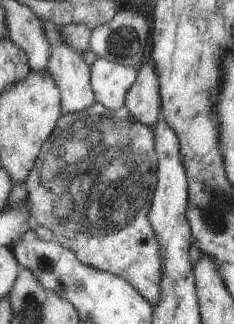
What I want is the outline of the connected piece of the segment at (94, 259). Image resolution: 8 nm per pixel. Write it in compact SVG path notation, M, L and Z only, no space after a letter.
M95 102L91 107L82 112L63 115L58 121L55 133L48 139L47 144L44 145L26 185L29 194L28 201L30 201L31 216L35 225L50 229L55 234L55 241L60 242L63 247L69 248L85 265L124 278L154 307L159 299L160 261L156 239L150 225L148 225L148 219L146 219L146 211L149 211L150 197L153 197L154 183L157 181L156 169L158 159L154 149L152 149L152 145L144 147L144 141L152 141L152 133L148 131L148 127L136 122L124 106L118 110L108 110Z

